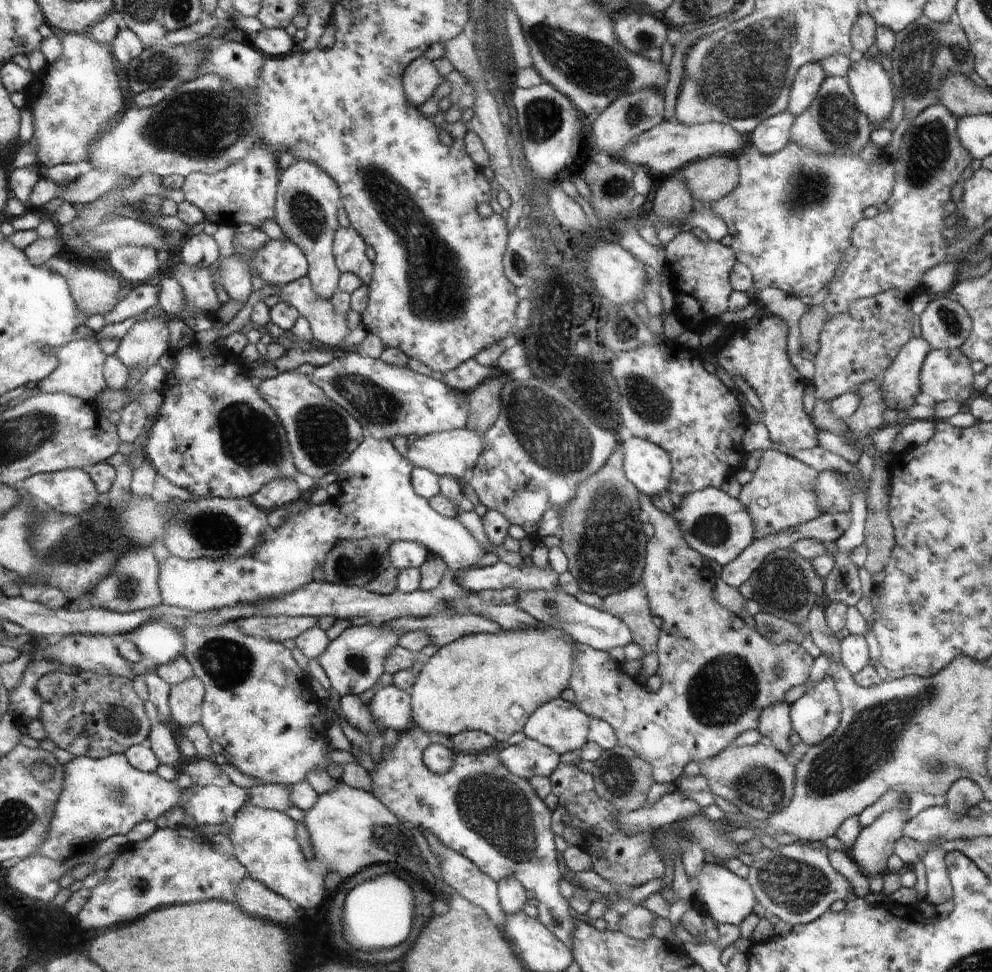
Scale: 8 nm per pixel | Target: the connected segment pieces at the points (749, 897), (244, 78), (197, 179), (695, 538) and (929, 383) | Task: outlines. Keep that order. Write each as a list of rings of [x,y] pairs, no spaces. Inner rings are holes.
[[[707,858],[702,868],[691,882],[696,884],[694,897],[706,906],[708,915],[716,923],[730,923],[740,925],[741,922],[753,912],[757,900],[755,899],[752,887],[747,879],[732,873],[724,863]]]
[[[228,41],[211,50],[211,55],[199,66],[199,74],[218,75],[228,79],[236,88],[254,88],[261,74],[263,56],[250,42]]]
[[[255,147],[244,161],[236,163],[224,172],[210,174],[195,172],[187,177],[183,191],[192,204],[200,208],[206,219],[219,226],[227,224],[237,230],[240,224],[252,224],[255,228],[266,219],[273,219],[278,167],[276,156],[267,148]]]
[[[708,487],[691,492],[675,507],[673,516],[681,525],[681,531],[685,533],[688,543],[702,556],[712,558],[722,567],[732,563],[755,540],[753,517],[741,501],[721,489]]]
[[[959,348],[947,351],[946,349],[931,349],[921,372],[921,392],[934,398],[936,403],[945,400],[970,401],[972,396],[973,378],[972,361]]]

